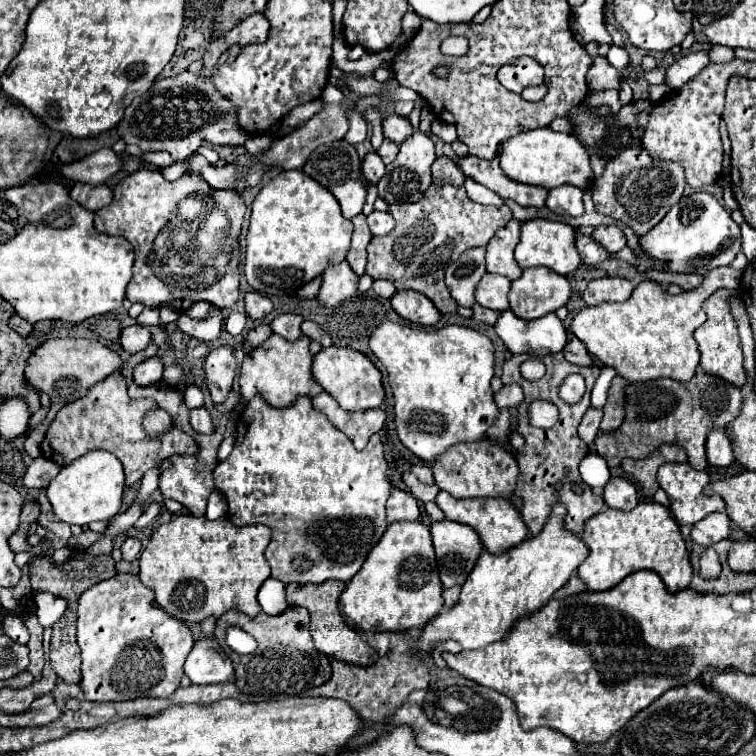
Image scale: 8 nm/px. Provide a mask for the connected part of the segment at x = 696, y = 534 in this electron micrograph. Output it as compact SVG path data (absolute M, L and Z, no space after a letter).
M711 513L691 529L691 541L697 545L713 545L721 539L725 539L731 531L731 519L725 513Z

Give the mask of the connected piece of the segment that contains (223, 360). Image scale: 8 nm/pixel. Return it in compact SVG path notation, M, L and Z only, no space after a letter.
M217 347L213 349L203 363L203 373L205 373L205 383L209 387L209 393L215 403L223 403L233 377L235 377L235 357L231 347Z

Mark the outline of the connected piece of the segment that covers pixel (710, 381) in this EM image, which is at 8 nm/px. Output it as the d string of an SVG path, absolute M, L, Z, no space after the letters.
M703 373L687 383L673 379L639 381L625 387L625 419L621 427L595 439L597 453L607 461L609 469L619 467L623 459L643 459L661 445L677 445L687 453L693 469L705 469L705 437L715 427L725 427L741 411L741 391L725 379Z

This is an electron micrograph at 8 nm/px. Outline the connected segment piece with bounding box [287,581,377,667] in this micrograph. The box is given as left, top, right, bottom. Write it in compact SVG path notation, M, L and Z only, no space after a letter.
M339 581L305 583L305 585L291 583L291 585L287 585L287 601L289 601L289 605L305 607L311 613L311 637L315 641L315 647L321 653L325 653L331 659L341 659L341 661L361 665L361 667L373 665L377 661L377 653L363 641L363 637L357 631L353 631L345 623L345 619L339 611L339 597L341 597L343 589L345 589L345 583L339 583Z

